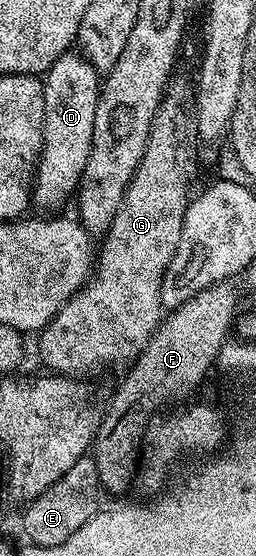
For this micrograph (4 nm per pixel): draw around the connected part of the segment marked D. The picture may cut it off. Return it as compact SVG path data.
M69 51L63 53L61 57L56 60L54 64L48 69L47 73L43 74L42 77L44 85L44 95L45 95L45 119L44 119L44 143L43 148L38 154L38 164L40 166L36 169L36 190L33 188L30 193L31 200L36 201L44 209L56 209L68 196L75 194L77 192L80 178L84 175L84 168L86 163L90 159L90 151L92 150L92 136L94 135L94 115L98 111L98 99L100 98L100 87L102 84L101 74L96 72L94 66L84 58L83 53L79 51Z

